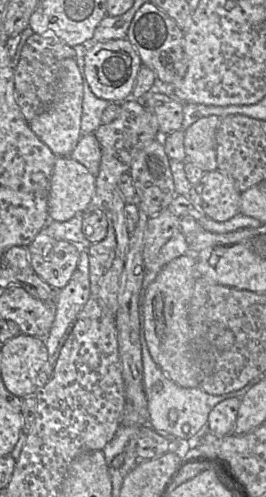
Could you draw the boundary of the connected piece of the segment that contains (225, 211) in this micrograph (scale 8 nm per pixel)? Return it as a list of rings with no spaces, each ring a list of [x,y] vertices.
[[[219,170],[205,172],[187,196],[212,220],[226,221],[240,214],[241,191],[232,178]]]

